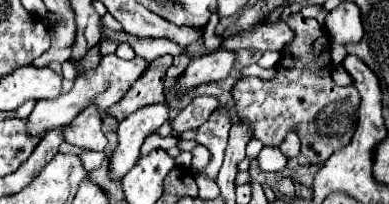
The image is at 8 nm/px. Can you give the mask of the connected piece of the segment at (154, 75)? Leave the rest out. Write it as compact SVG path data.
M161 56L157 60L153 60L149 64L149 70L145 70L145 74L141 74L141 78L137 78L137 82L129 88L129 92L125 94L125 98L121 98L121 102L113 104L107 112L113 114L119 122L123 118L127 118L131 112L139 110L141 106L147 104L157 104L161 100L165 100L167 96L167 88L165 88L165 72L171 66L173 56Z

